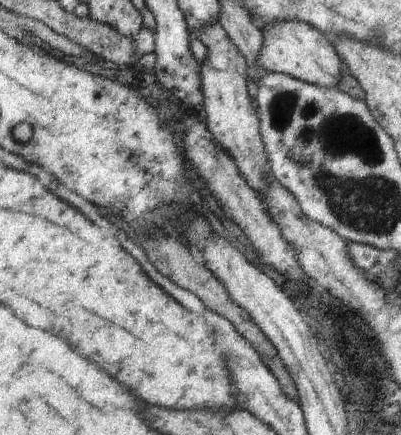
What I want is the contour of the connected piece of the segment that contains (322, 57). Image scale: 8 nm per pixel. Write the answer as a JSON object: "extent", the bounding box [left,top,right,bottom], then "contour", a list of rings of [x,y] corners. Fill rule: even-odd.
{"extent":[259,22,347,90],"contour":[[[281,22],[269,28],[263,28],[263,32],[265,32],[265,46],[261,50],[259,60],[265,70],[277,72],[277,74],[289,74],[297,80],[309,82],[323,90],[339,90],[343,68],[347,64],[335,52],[333,44],[329,44],[327,36],[323,36],[317,28],[305,22]]]}

